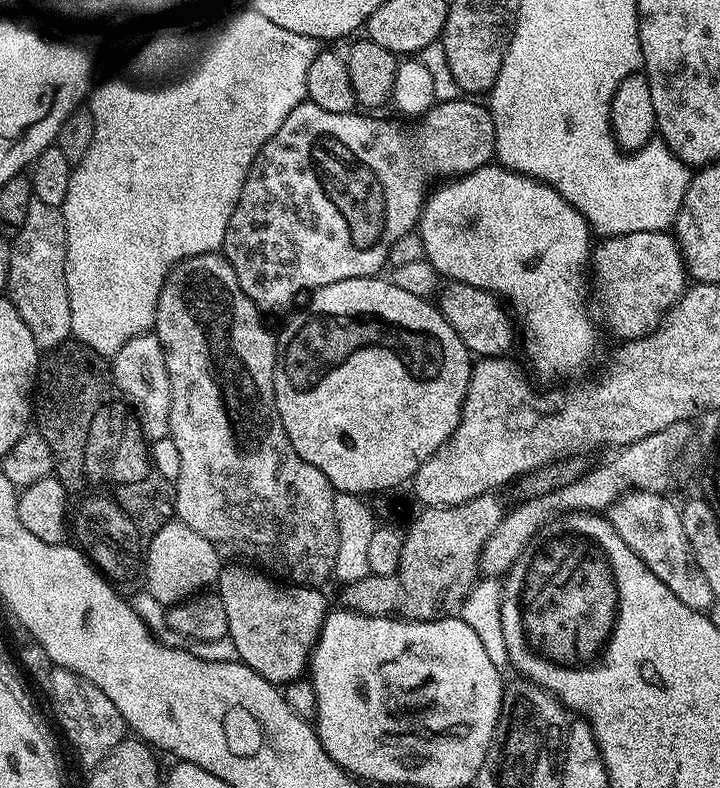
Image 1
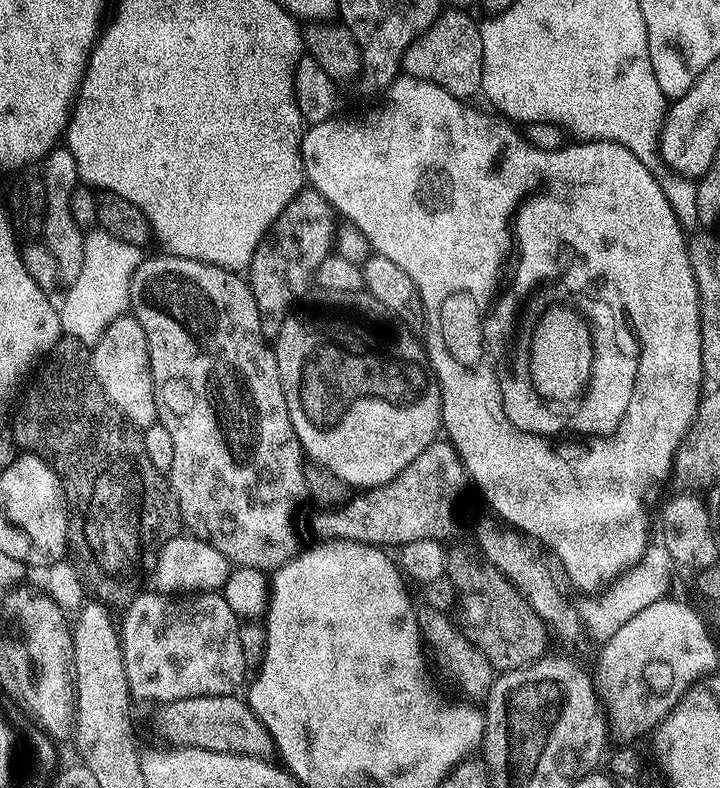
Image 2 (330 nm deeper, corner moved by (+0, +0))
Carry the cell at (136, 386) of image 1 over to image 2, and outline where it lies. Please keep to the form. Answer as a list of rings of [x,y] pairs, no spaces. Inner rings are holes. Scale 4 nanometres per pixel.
[[[125,314],[114,318],[110,326],[91,345],[92,369],[112,405],[121,412],[133,428],[145,429],[157,423],[156,403],[154,402],[154,378],[150,370],[150,350],[146,330],[136,317]]]

